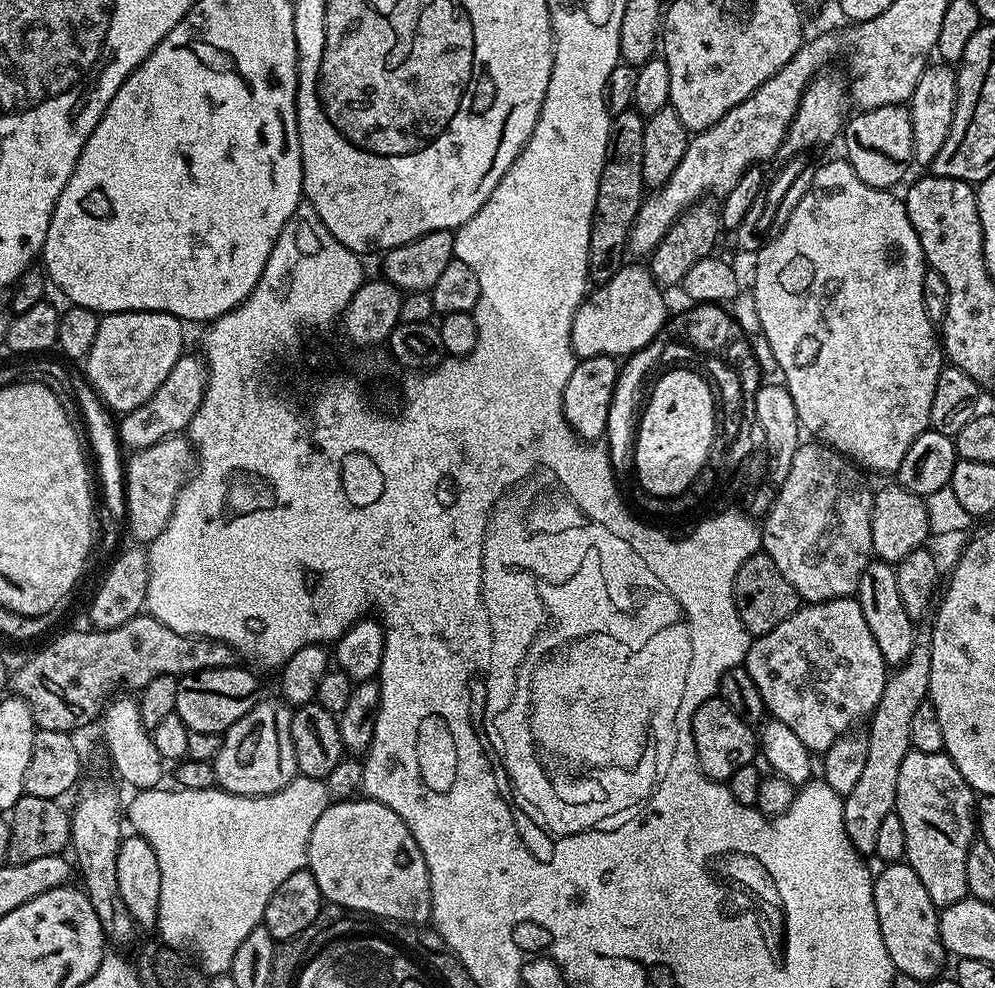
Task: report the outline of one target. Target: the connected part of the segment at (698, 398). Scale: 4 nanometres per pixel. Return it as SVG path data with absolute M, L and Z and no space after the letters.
M687 366L665 371L651 385L649 400L638 416L634 445L634 476L637 476L638 484L649 494L660 497L674 496L686 490L695 475L708 464L712 441L716 437L716 407L704 377Z

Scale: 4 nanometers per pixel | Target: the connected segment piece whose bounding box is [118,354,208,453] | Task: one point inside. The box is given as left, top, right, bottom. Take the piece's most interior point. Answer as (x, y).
(169, 413)

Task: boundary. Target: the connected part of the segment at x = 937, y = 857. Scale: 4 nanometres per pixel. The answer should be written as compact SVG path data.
M913 750L906 754L906 758L902 758L902 767L898 770L898 794L896 795L894 811L898 814L898 818L902 818L902 830L906 830L906 850L904 851L906 863L914 870L914 874L918 874L922 886L926 886L926 894L930 894L930 902L934 902L937 909L954 906L954 902L963 900L968 896L968 887L966 886L966 854L970 850L973 840L977 839L978 836L978 816L974 811L977 804L977 797L966 782L966 778L962 778L962 774L958 774L958 766L954 766L952 759L944 752L917 752Z

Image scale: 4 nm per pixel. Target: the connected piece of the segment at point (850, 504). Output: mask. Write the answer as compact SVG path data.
M804 442L794 454L794 462L790 462L786 478L778 485L772 506L763 517L764 524L762 520L762 552L772 559L782 578L794 586L801 601L821 604L856 595L862 570L874 556L870 534L874 488L864 481L863 475L865 473L847 456L841 456L828 445Z

